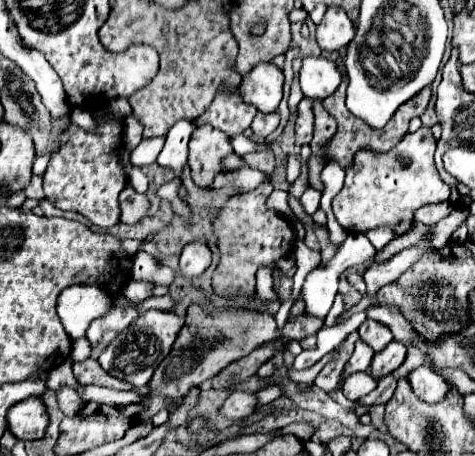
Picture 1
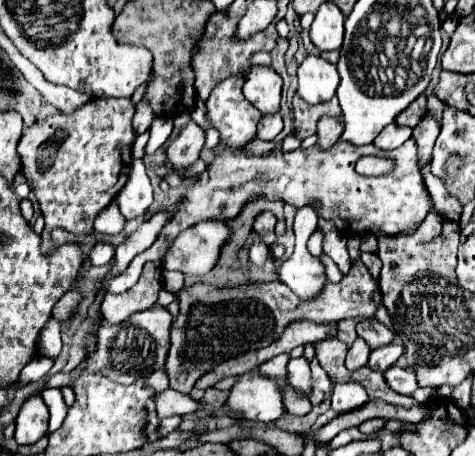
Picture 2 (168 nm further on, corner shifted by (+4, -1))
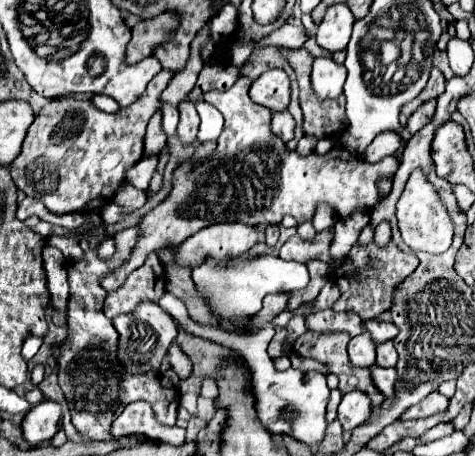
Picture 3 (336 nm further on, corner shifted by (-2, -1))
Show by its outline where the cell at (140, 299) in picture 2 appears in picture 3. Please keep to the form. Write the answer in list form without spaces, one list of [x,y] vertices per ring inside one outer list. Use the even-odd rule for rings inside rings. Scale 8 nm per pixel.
[[[155,254],[147,256],[147,262],[129,274],[127,282],[105,298],[105,316],[115,318],[129,314],[141,302],[157,302],[165,294],[165,268]]]

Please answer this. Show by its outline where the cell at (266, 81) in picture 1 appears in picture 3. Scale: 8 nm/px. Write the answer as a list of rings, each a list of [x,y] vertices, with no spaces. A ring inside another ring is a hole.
[[[267,70],[261,74],[249,90],[253,102],[267,106],[271,112],[285,110],[289,104],[289,76],[283,70]]]

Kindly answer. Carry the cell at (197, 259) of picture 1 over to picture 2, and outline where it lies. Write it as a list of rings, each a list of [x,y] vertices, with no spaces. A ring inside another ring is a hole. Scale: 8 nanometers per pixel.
[[[205,220],[183,230],[169,246],[163,262],[165,270],[203,276],[219,260],[223,246],[231,240],[231,228],[223,220]]]

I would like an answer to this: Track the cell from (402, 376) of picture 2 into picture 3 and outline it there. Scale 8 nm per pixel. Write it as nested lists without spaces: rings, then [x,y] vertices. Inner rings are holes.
[[[371,366],[371,376],[375,378],[375,386],[387,396],[395,396],[395,382],[397,382],[397,370],[395,368],[381,368],[381,366]]]

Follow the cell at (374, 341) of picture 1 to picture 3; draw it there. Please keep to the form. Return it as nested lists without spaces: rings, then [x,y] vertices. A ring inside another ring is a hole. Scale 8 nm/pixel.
[[[367,320],[367,322],[365,322],[365,328],[369,330],[369,334],[371,334],[371,338],[373,338],[375,344],[383,344],[383,342],[387,342],[387,340],[393,340],[393,338],[399,334],[399,330],[397,330],[397,326],[395,326],[393,322]]]

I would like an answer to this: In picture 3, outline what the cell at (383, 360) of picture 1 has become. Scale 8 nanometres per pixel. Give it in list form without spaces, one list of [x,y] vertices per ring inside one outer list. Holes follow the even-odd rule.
[[[385,342],[377,346],[377,366],[395,366],[397,364],[397,350],[393,342]]]

